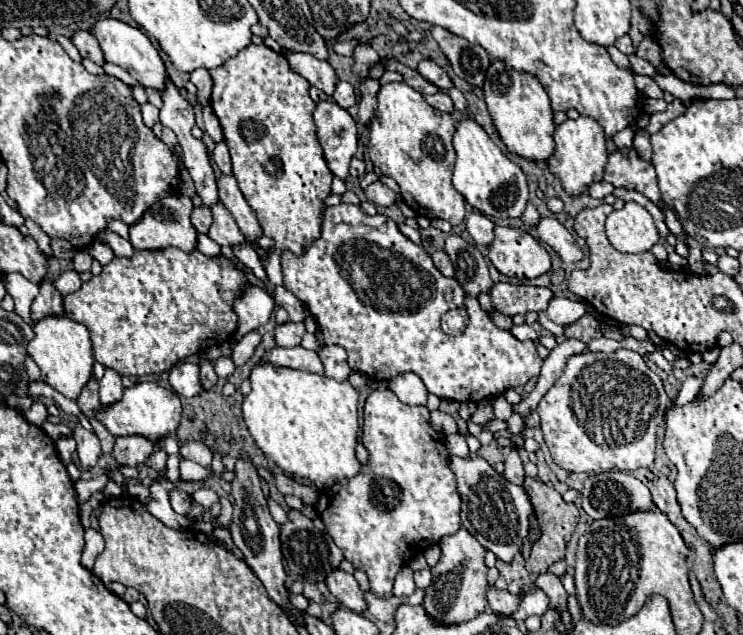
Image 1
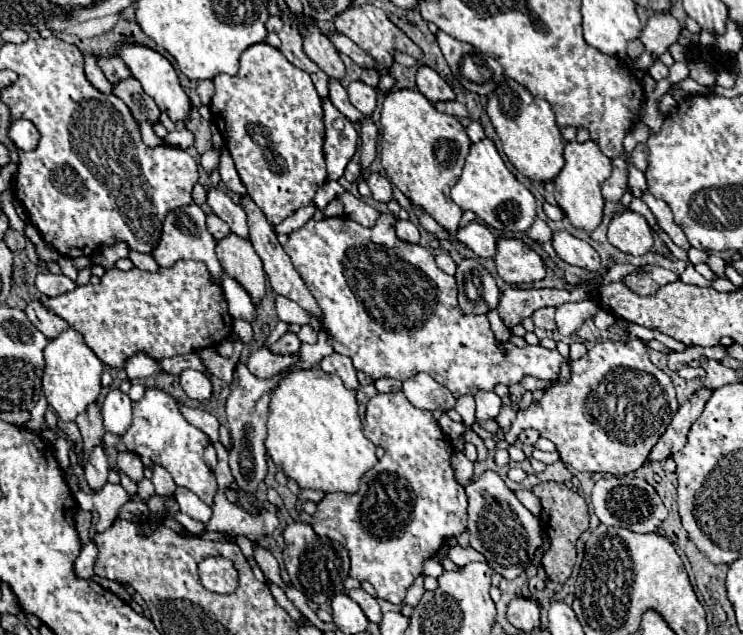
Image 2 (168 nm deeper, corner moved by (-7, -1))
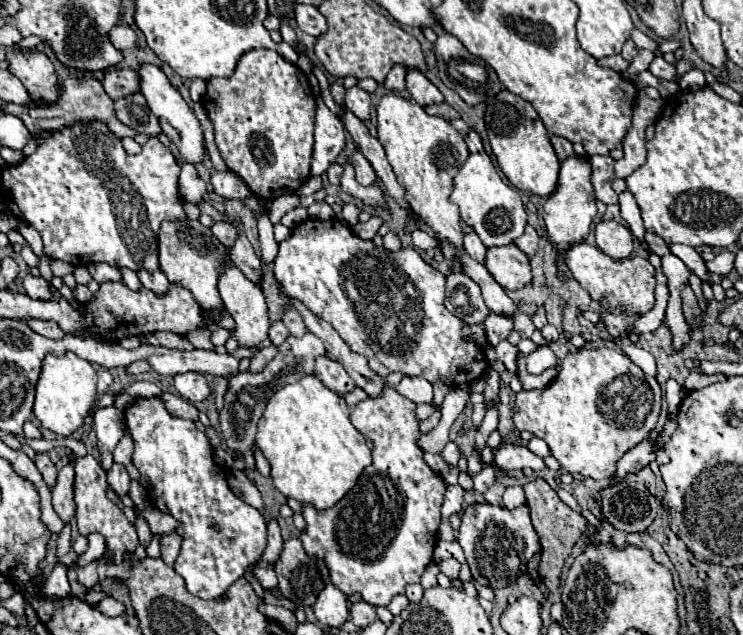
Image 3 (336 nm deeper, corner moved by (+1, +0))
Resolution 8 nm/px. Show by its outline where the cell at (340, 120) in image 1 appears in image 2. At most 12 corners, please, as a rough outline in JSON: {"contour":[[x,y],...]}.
{"contour":[[324,99],[328,179],[340,179],[358,147],[354,125]]}

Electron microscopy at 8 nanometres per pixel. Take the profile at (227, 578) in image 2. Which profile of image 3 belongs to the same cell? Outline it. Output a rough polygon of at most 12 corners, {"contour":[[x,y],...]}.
{"contour":[[126,408],[150,504],[178,520],[174,570],[222,596],[266,548],[192,420]]}

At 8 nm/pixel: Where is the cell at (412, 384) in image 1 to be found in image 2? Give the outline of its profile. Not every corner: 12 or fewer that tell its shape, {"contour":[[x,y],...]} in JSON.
{"contour":[[426,373],[402,391],[420,409],[448,411],[454,395]]}

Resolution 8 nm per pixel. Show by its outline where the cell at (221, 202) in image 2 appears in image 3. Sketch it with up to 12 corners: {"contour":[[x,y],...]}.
{"contour":[[240,232],[230,258],[254,284],[262,278],[262,262]]}

